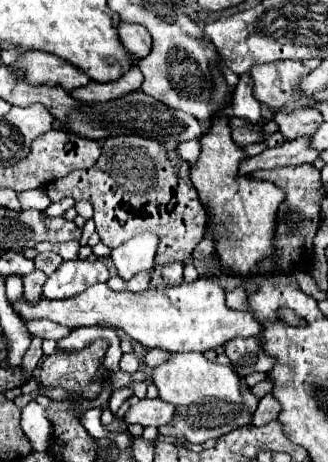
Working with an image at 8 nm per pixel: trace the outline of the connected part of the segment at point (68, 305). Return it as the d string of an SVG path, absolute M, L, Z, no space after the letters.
M199 278L195 282L183 282L179 286L161 286L159 290L147 288L143 294L135 292L113 292L107 284L95 284L77 296L65 300L41 298L35 308L23 298L17 302L17 312L27 318L49 318L63 326L113 326L121 328L133 340L145 348L161 348L167 352L207 352L237 336L261 336L263 324L253 316L253 312L241 312L227 308L225 288L209 278Z

